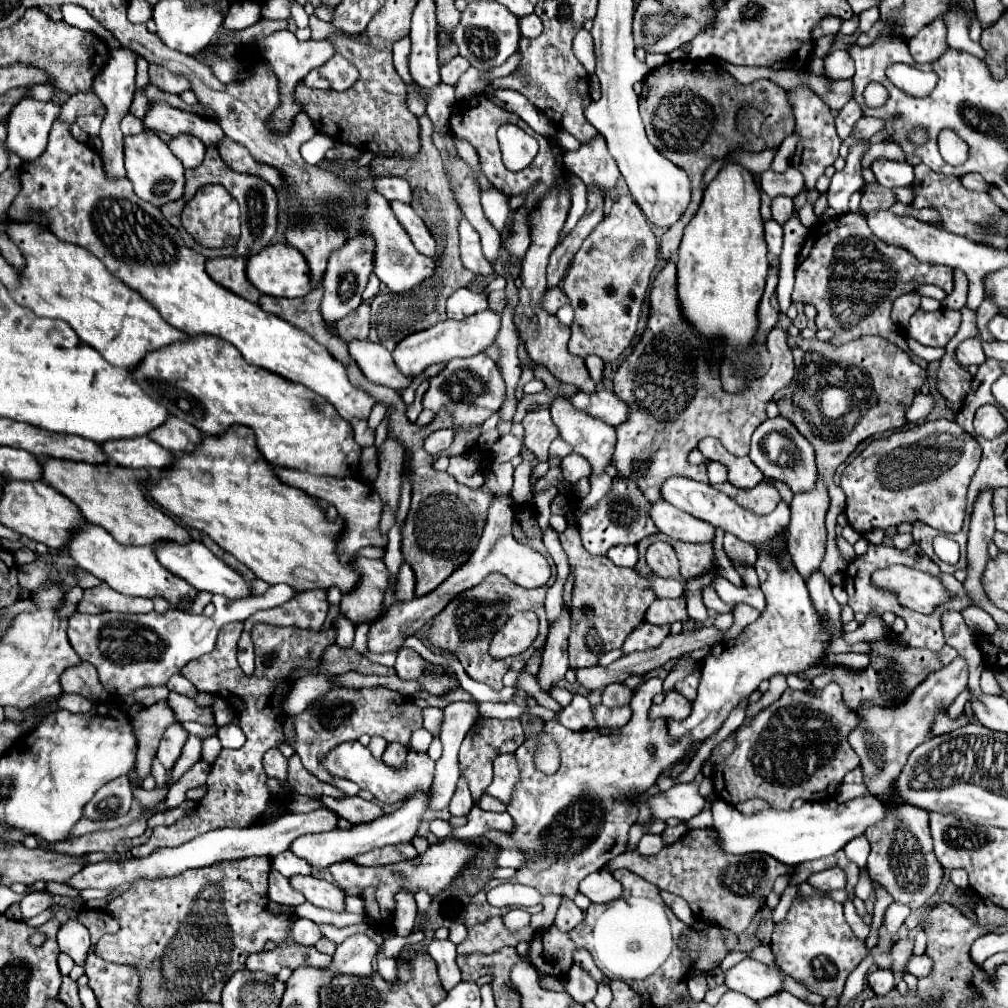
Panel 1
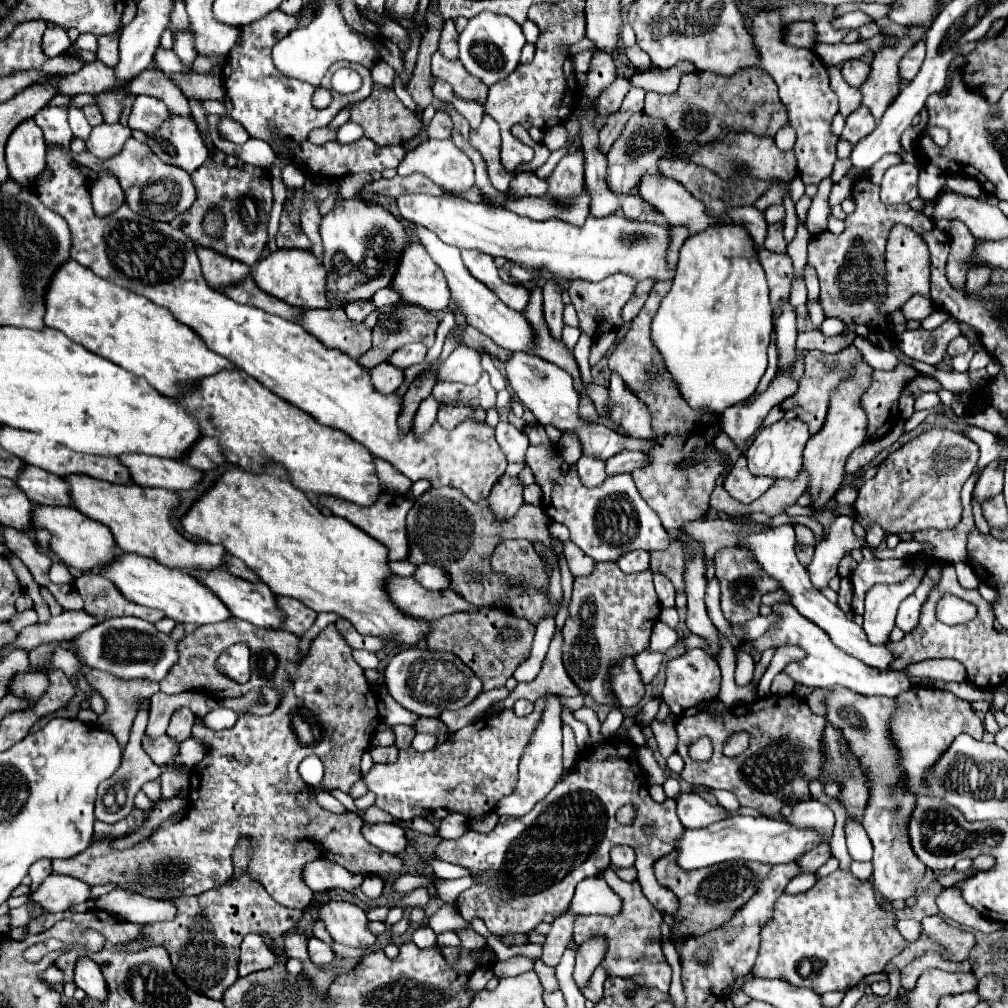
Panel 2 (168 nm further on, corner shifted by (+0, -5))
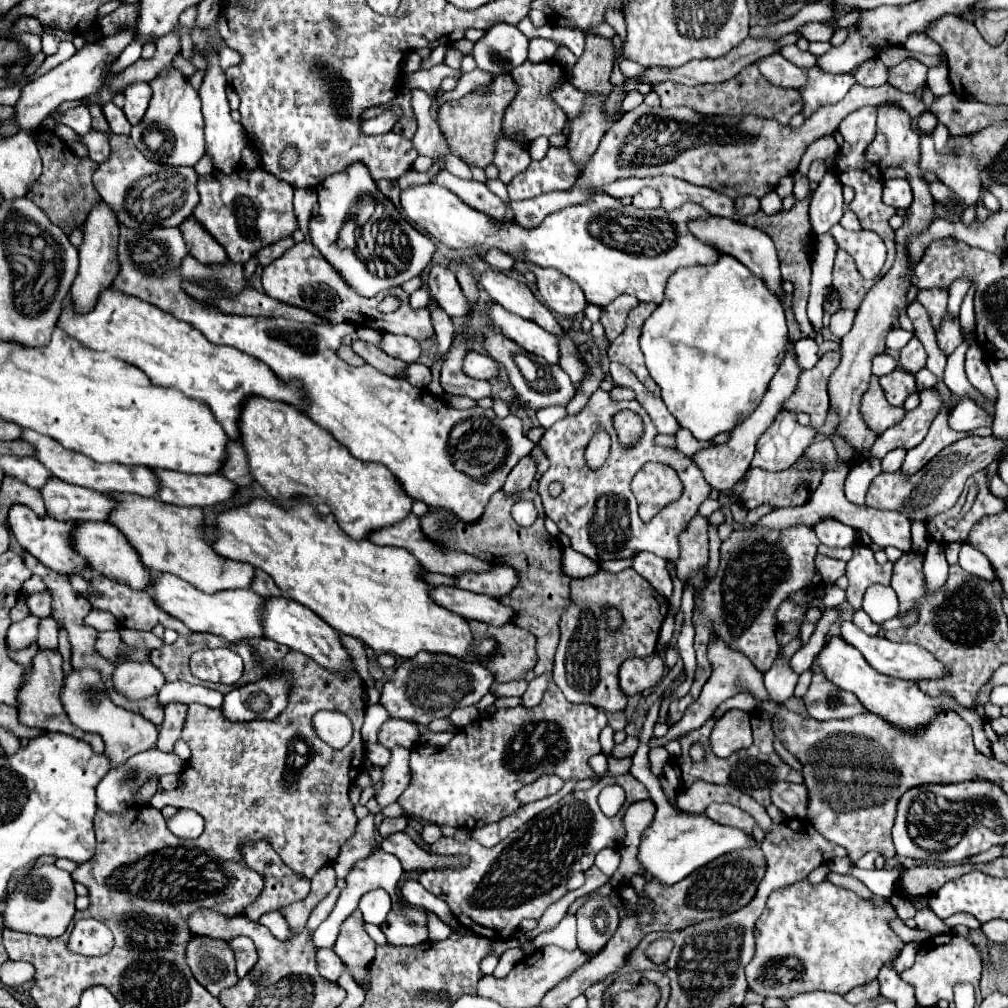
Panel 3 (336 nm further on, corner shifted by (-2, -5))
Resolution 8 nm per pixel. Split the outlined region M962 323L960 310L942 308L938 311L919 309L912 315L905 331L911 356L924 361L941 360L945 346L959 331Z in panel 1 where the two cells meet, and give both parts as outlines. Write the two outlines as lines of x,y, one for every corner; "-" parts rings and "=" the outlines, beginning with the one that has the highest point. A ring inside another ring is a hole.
942,308
938,311
919,309
912,315
905,335
925,346
944,348
959,331
962,323
960,310
=
905,335
905,338
911,356
920,357
927,362
933,362
935,360
941,360
943,355
945,355
945,348
925,346
908,335

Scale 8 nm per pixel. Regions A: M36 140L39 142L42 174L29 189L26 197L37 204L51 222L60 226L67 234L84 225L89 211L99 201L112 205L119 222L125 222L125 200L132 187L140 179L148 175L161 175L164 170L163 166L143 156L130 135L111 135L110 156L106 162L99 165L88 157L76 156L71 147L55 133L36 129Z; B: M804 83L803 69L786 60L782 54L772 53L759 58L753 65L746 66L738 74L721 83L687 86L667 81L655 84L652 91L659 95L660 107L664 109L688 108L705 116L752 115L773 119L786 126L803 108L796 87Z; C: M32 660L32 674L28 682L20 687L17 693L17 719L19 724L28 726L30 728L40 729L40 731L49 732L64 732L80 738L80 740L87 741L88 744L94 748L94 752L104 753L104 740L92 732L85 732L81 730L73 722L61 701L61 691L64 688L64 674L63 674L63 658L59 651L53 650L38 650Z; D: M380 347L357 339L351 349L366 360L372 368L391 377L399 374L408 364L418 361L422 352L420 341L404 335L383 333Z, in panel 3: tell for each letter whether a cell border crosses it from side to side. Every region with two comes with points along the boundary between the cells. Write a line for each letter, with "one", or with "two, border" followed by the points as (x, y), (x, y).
A: two, border (98, 165), (91, 179), (102, 200)
B: two, border (753, 65), (774, 85), (795, 89)
C: one
D: two, border (379, 348), (388, 355), (400, 359), (407, 364)

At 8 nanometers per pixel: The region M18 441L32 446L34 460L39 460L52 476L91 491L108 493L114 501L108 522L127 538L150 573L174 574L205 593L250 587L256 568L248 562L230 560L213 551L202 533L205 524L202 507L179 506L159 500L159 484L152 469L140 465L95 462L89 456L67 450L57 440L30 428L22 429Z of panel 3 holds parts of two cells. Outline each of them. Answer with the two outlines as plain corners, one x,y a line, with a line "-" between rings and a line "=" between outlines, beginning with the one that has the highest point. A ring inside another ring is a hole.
22,429
18,441
30,444
34,450
34,460
39,460
52,476
65,480
68,484
76,484
79,487
88,488
99,493
127,492
139,494
139,496
158,497
159,484
152,469
140,465
123,465
115,462
101,463
84,456
79,452
67,450
57,440
30,430
=
127,492
108,493
108,496
114,501
114,509
108,514
108,522
127,538
150,573
174,574
205,593
250,587
256,568
248,562
230,560
213,551
212,545
202,533
205,524
202,507
179,506
162,502
158,497

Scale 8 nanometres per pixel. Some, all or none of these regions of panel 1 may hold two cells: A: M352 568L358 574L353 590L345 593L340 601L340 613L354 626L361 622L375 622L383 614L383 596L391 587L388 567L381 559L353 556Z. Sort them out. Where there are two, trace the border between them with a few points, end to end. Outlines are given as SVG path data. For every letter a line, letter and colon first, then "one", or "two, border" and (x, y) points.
A: one

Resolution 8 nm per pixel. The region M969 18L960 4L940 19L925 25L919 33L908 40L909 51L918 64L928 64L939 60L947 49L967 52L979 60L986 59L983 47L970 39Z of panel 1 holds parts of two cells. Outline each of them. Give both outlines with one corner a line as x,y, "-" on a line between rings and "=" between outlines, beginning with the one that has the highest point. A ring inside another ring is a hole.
955,3
954,9
949,9
944,16
946,24
946,44
950,49
967,52
979,60
986,59
986,51
983,47
970,39
969,35
969,18
964,10
960,8
960,4
=
944,17
925,25
919,33
908,40
909,51
918,64
928,64
939,60
950,49
946,44
946,24

